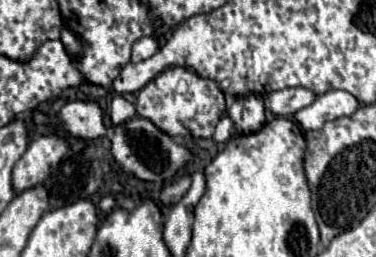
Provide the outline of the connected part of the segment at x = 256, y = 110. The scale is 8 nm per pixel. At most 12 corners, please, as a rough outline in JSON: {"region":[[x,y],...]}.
{"region":[[237,98],[229,118],[237,134],[267,122],[263,98]]}

